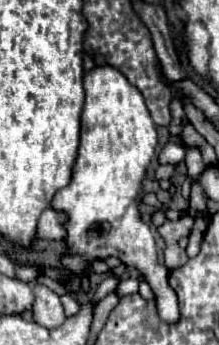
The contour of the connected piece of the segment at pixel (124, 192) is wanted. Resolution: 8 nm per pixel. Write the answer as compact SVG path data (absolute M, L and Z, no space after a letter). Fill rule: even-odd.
M95 66L93 70L85 72L83 76L83 88L85 88L85 106L81 114L81 144L79 144L79 156L73 168L71 182L61 188L51 206L55 210L67 212L67 238L71 254L63 258L63 266L71 272L81 274L91 260L105 260L107 256L119 256L121 260L129 260L129 266L135 268L145 282L151 286L159 318L167 324L179 322L179 302L175 290L169 286L169 270L157 262L157 246L149 222L145 222L139 214L139 194L141 194L141 182L145 176L145 170L153 158L155 146L157 146L157 130L149 116L149 110L145 106L145 100L141 92L127 82L127 78L113 66Z

